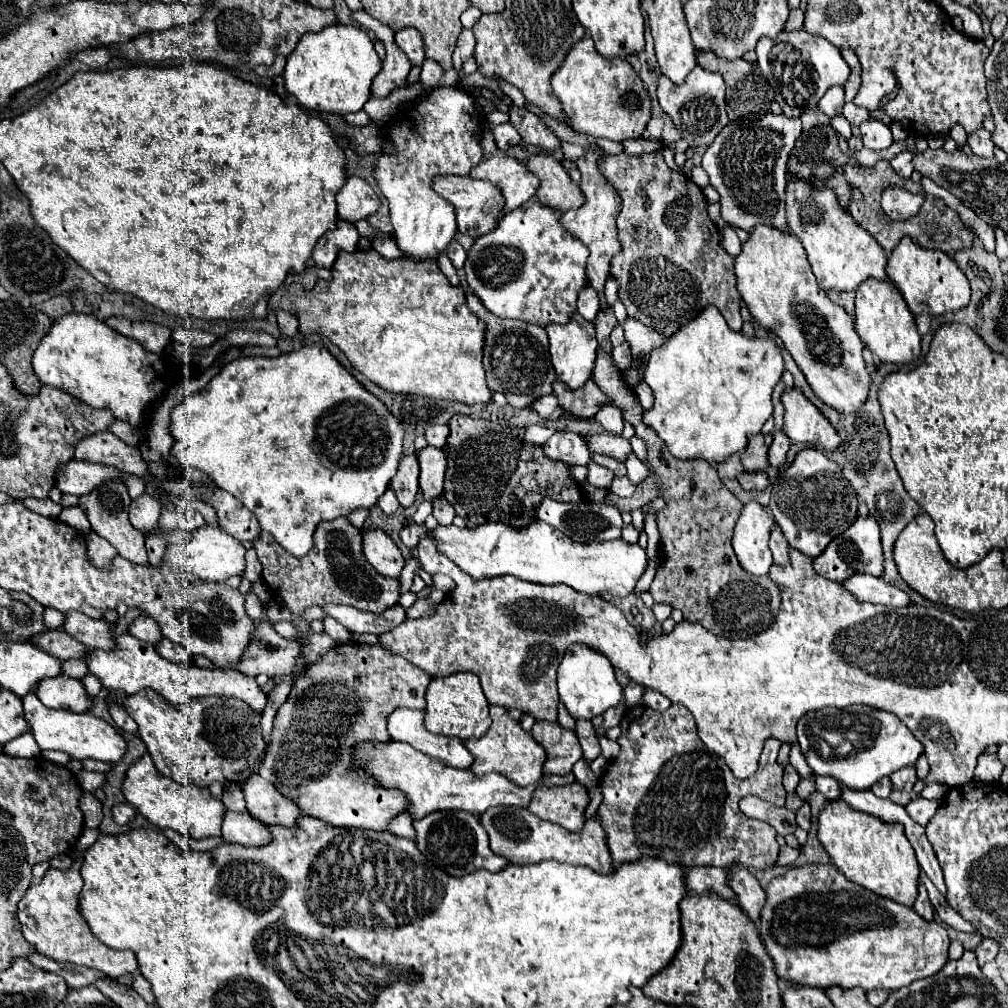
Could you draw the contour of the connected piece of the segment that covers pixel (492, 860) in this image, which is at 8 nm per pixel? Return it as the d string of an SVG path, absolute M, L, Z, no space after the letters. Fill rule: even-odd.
M437 811L431 813L423 819L413 821L413 827L417 831L417 847L419 851L441 871L461 877L477 869L487 869L487 871L501 871L507 867L507 859L501 855L495 855L489 849L489 837L485 829L481 829L479 817L471 815L467 811Z

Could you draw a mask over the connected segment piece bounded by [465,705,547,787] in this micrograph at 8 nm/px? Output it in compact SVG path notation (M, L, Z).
M491 705L489 715L491 715L489 731L481 739L471 739L471 741L465 743L469 753L473 755L473 765L469 767L469 771L473 771L475 775L499 773L499 775L507 777L509 781L513 781L519 787L527 787L527 785L537 783L543 777L541 767L547 759L543 747L537 745L537 741L531 737L531 733L521 729L519 721L509 719L503 707Z

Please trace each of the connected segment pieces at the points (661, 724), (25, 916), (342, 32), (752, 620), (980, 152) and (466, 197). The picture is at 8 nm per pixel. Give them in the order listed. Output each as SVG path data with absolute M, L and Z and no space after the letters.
M673 703L667 711L659 713L645 705L627 709L621 721L621 737L617 743L621 745L619 755L609 761L609 767L601 779L601 787L605 789L603 803L599 805L597 819L601 821L607 833L607 847L615 863L633 861L639 857L659 857L667 863L677 863L683 867L721 867L727 869L731 865L769 869L773 867L779 845L775 841L775 829L759 819L747 817L739 809L739 801L747 795L755 795L773 805L785 805L785 789L781 783L783 767L777 763L777 751L781 743L777 739L767 739L765 749L759 759L759 769L749 779L733 777L731 769L717 755L709 753L705 743L699 739L697 725L693 715L683 705Z
M83 858L76 859L69 871L49 869L45 877L31 885L25 897L19 901L19 923L23 929L25 939L45 957L57 961L57 963L75 963L85 965L103 971L107 977L117 979L125 973L137 971L137 961L131 951L115 951L107 945L103 945L87 927L87 923L81 919L77 911L77 899L83 889L80 869Z
M331 25L321 33L307 33L287 59L285 89L297 97L299 105L309 111L347 115L361 111L371 97L371 81L381 69L371 39L361 27Z
M611 309L599 311L595 319L597 329L597 361L593 371L593 381L601 391L613 401L613 405L623 413L623 419L635 425L635 435L641 437L649 453L649 473L659 483L659 497L665 501L665 511L657 513L657 527L661 535L661 565L651 583L649 593L657 603L669 603L679 609L683 617L691 623L703 625L713 635L723 635L727 639L747 639L763 633L773 625L777 613L781 611L781 591L769 575L755 577L741 569L733 547L733 529L741 515L743 503L721 483L715 465L707 461L681 461L675 459L667 445L641 421L643 409L625 381L621 369L615 367L611 357L613 345L609 333L615 329L617 319Z
M979 129L979 131L975 131L973 135L969 135L969 147L971 147L971 151L973 151L977 157L991 159L991 157L993 157L995 143L993 143L989 131Z
M437 175L433 179L433 189L439 197L443 197L455 207L457 225L463 235L477 239L489 233L497 225L497 215L503 209L503 195L489 181L477 181L471 177L457 177L457 175Z

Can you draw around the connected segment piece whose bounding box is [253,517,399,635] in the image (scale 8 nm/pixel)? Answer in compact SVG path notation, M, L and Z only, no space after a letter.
M337 517L333 521L323 521L317 525L315 545L305 557L289 557L277 541L265 531L253 539L253 549L263 565L263 581L269 591L279 597L287 609L295 615L291 625L299 633L309 635L309 619L303 617L303 611L311 605L351 605L361 611L383 613L399 601L399 581L381 577L373 565L363 555L363 535L357 527L349 523L347 517Z

